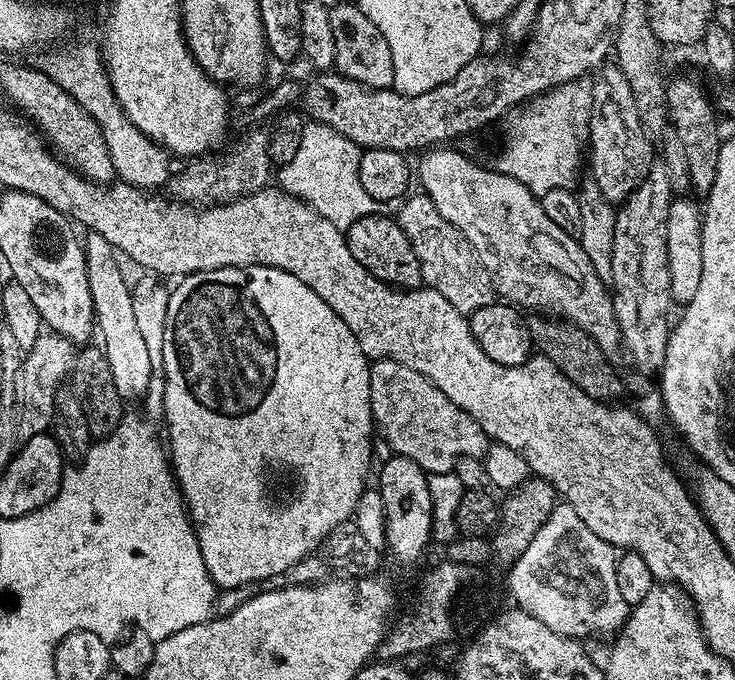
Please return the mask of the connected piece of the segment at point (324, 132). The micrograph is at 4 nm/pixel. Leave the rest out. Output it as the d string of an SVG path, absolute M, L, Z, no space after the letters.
M305 123L302 143L298 145L294 158L279 165L279 187L310 205L336 228L347 230L355 220L374 212L374 201L359 181L361 153L362 149L357 144L347 143L338 130L325 124Z

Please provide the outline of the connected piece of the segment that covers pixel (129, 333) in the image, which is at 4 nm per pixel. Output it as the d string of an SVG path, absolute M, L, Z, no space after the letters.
M89 233L84 240L84 261L90 282L90 298L96 310L98 340L100 336L99 343L102 345L105 360L110 362L110 374L114 374L114 386L121 400L143 401L150 386L150 355L146 348L146 341L138 330L137 319L134 318L132 289L122 282L118 253L106 238L96 233Z

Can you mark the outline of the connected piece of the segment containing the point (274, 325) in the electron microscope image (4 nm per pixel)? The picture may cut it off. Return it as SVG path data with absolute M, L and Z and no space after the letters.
M257 264L249 268L219 268L194 272L177 284L180 285L176 289L173 287L169 295L162 349L165 376L162 417L168 423L166 448L196 534L202 562L213 584L220 590L246 587L289 570L296 562L313 555L333 532L353 519L360 495L369 483L368 471L374 465L370 361L362 346L358 346L358 338L354 338L350 326L346 326L346 322L342 322L342 318L338 318L338 314L334 314L334 310L330 310L330 306L326 306L310 286L306 286L306 282L298 282L298 278L294 278L294 274L286 274L286 270Z

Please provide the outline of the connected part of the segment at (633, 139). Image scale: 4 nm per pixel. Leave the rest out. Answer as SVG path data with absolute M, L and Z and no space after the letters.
M604 66L595 77L596 85L590 96L590 115L588 118L588 138L586 141L586 168L589 168L590 179L602 190L602 198L606 198L614 206L619 206L628 199L640 181L648 177L654 167L654 147L646 140L642 122L639 121L637 103L630 82L617 66Z

